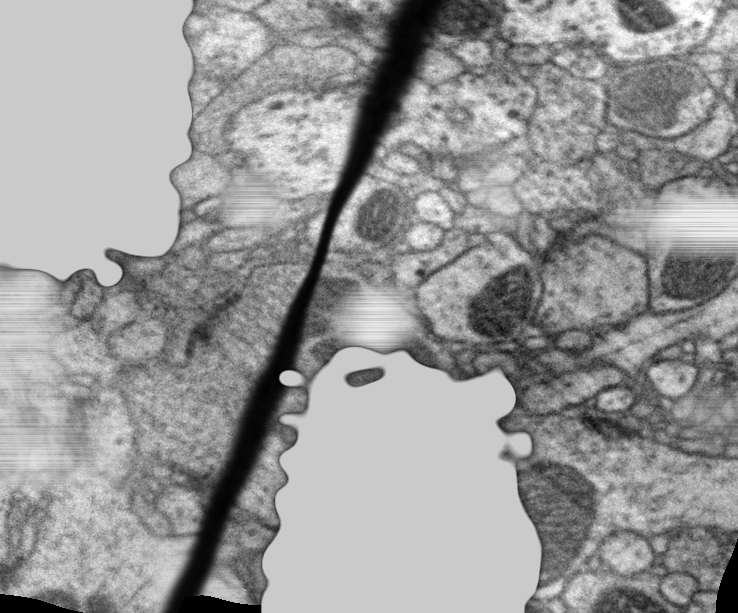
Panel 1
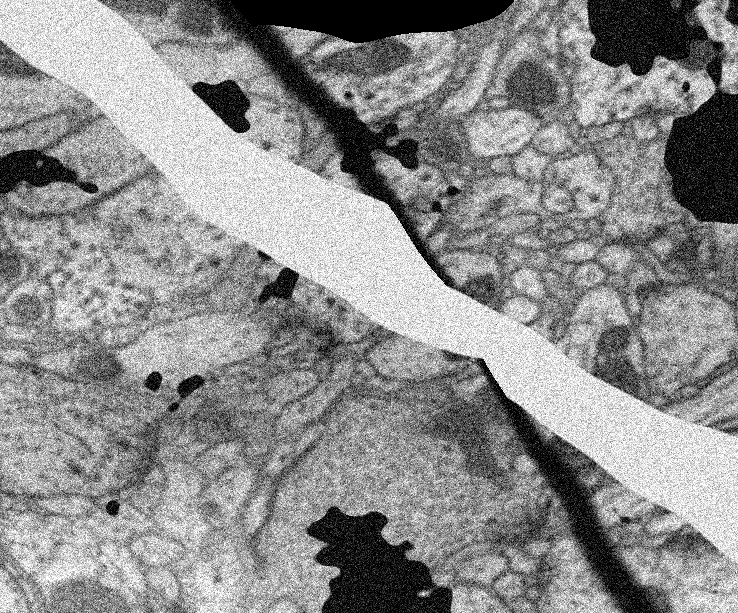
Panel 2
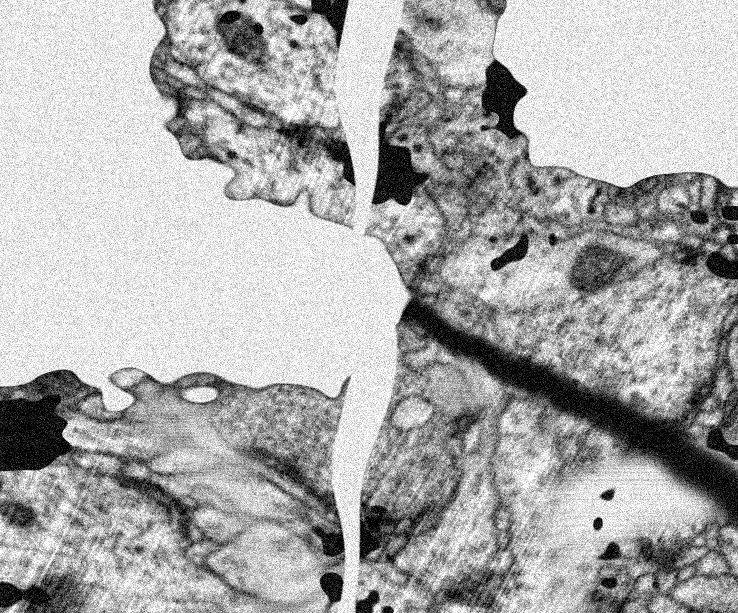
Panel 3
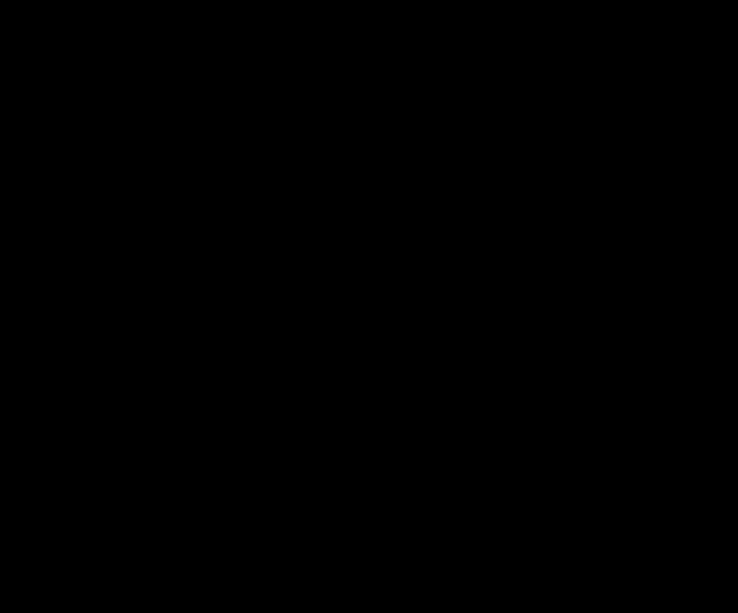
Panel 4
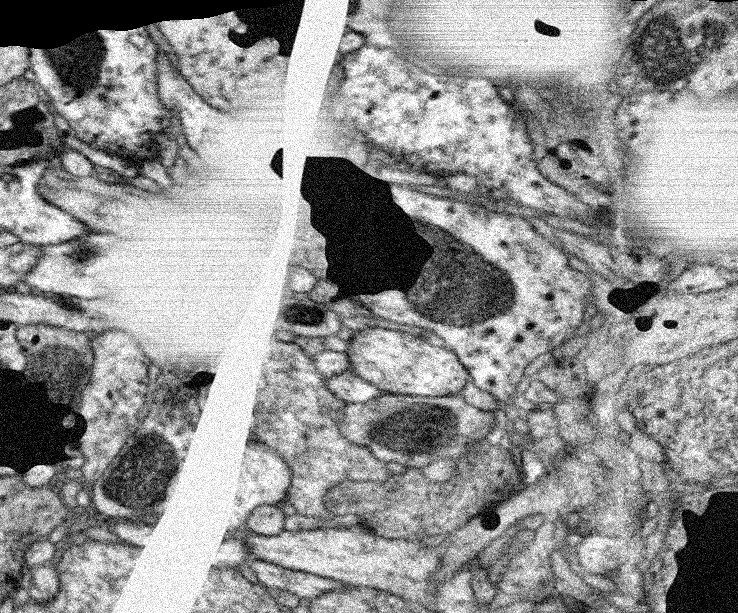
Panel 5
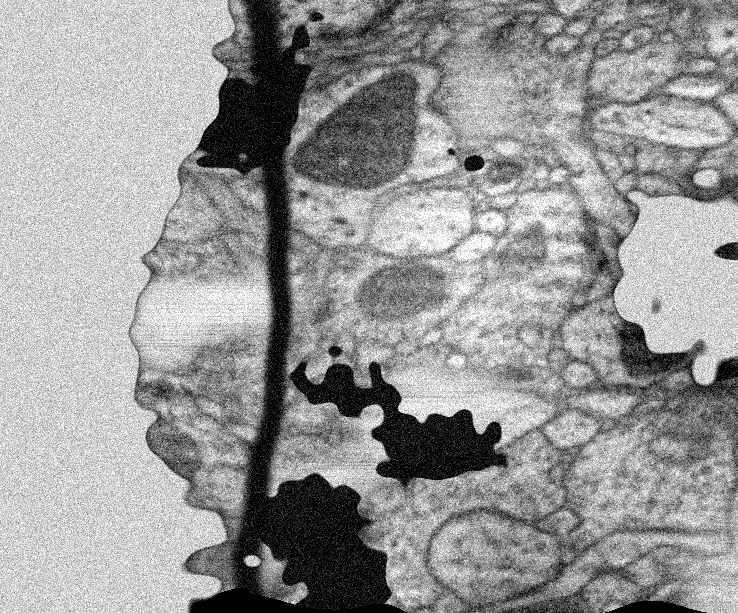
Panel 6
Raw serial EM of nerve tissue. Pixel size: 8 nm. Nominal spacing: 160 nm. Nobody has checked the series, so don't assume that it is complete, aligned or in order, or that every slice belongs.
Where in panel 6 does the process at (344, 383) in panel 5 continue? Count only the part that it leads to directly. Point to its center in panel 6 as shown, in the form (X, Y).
(474, 249)

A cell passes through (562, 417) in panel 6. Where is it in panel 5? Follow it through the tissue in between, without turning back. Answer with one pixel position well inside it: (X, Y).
(292, 582)

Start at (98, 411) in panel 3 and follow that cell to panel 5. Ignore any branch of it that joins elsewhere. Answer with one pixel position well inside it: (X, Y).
(264, 520)

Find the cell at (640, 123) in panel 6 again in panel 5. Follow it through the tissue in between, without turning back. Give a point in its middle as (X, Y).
(100, 265)

